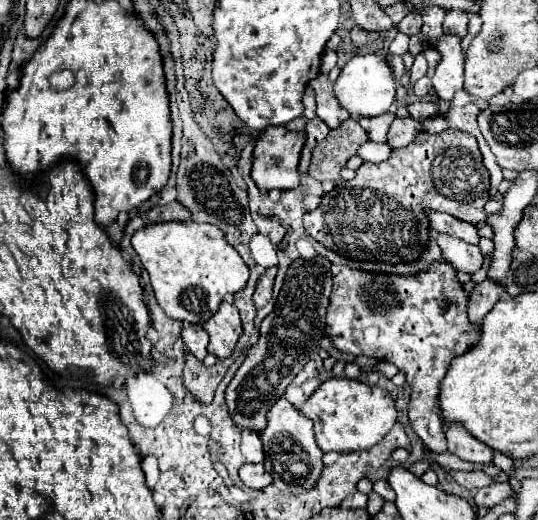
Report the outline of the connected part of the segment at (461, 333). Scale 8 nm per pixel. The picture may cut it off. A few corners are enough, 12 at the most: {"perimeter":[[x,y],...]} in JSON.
{"perimeter":[[446,260],[416,276],[334,276],[326,334],[398,366],[408,418],[446,452],[436,412],[452,358],[480,340]]}

